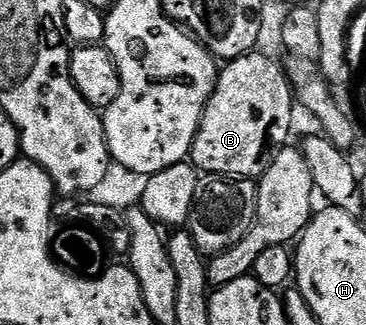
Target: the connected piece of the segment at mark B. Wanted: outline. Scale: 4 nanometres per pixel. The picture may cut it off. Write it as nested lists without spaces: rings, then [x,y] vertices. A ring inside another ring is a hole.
[[[250,52],[242,58],[226,61],[217,75],[217,86],[205,106],[191,151],[192,165],[206,175],[260,179],[266,166],[273,163],[280,150],[290,145],[289,129],[293,126],[295,95],[288,73],[283,66],[272,62],[267,55],[257,53]]]

